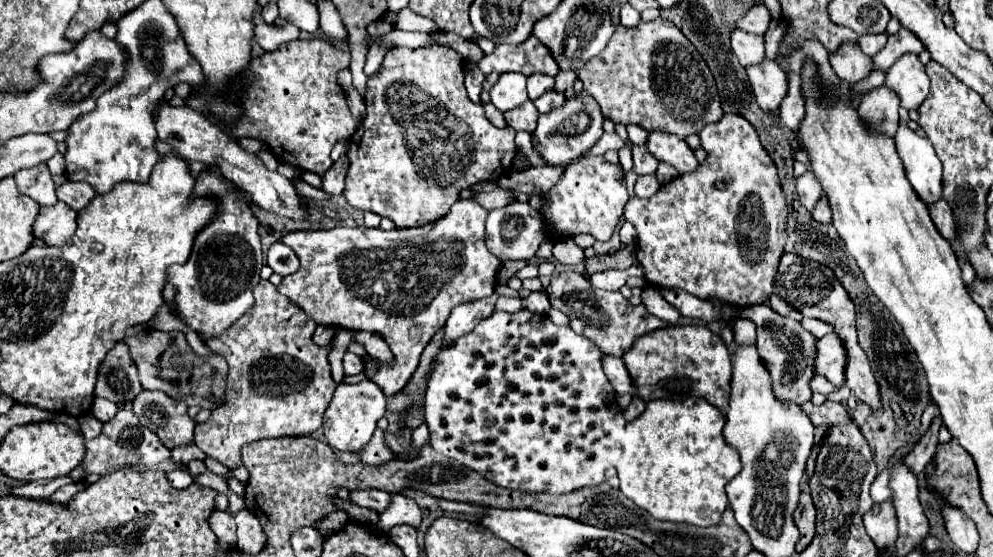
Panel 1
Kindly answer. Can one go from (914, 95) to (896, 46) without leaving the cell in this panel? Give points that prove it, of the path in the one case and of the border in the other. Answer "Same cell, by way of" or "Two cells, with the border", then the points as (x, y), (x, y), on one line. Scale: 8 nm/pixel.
Two cells, with the border (885, 70), (891, 68), (905, 54), (913, 53), (918, 55)

